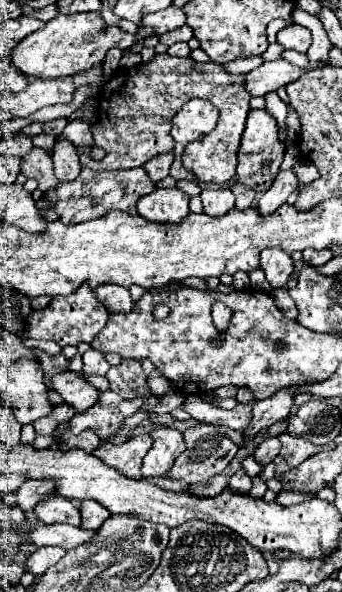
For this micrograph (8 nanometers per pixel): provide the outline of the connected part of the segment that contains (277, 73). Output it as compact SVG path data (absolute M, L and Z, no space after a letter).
M282 59L262 63L260 67L246 73L244 89L250 93L250 97L264 97L266 93L276 91L278 87L282 87L290 81L296 81L302 75L302 71L306 71L306 69L290 65Z

